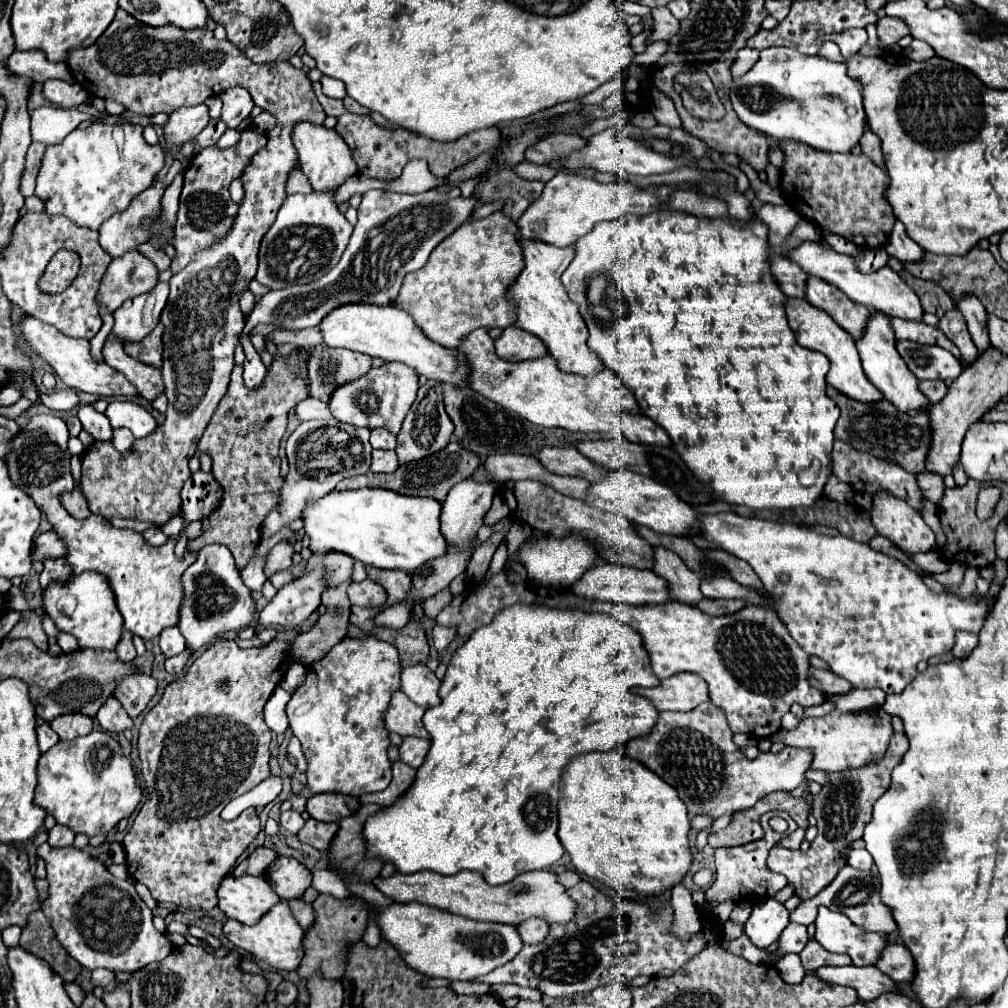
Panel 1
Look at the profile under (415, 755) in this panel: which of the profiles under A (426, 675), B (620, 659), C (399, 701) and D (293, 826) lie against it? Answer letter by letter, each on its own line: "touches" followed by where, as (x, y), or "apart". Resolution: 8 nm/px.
A: apart
B: touches (425, 755)
C: touches (416, 736)
D: apart

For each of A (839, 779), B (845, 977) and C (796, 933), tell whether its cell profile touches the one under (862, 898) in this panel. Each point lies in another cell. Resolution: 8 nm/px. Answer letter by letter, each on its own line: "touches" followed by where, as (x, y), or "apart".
A: touches (827, 885)
B: apart
C: touches (798, 923)

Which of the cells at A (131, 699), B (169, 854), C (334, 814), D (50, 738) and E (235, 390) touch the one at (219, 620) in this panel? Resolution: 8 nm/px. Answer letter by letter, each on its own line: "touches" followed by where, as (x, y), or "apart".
A: apart
B: touches (208, 644)
C: apart
D: apart
E: touches (227, 548)

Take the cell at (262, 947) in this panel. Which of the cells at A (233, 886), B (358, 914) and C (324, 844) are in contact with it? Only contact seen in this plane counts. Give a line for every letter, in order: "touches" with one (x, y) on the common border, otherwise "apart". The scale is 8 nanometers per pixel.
A: touches (257, 921)
B: touches (304, 950)
C: apart

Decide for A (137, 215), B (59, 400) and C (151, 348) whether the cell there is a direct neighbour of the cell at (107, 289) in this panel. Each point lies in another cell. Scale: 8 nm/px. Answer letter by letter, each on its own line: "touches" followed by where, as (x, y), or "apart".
A: touches (123, 253)
B: apart
C: apart

